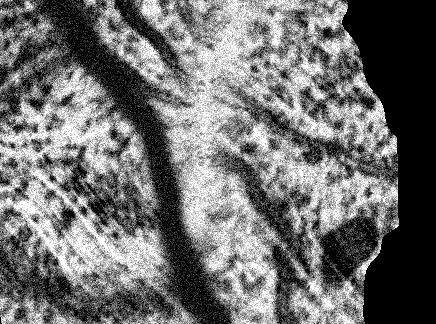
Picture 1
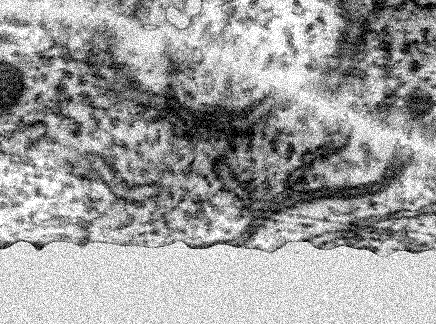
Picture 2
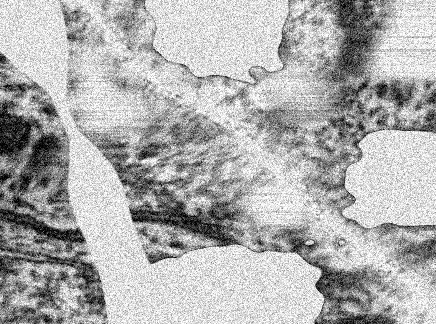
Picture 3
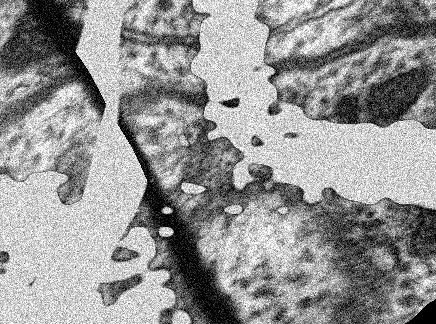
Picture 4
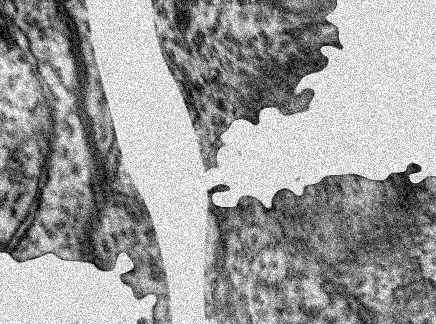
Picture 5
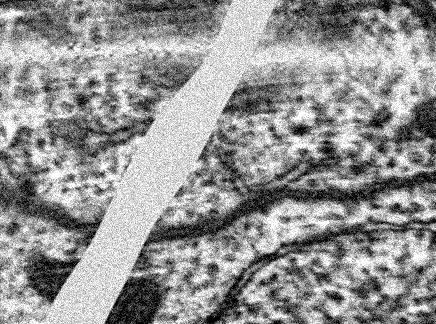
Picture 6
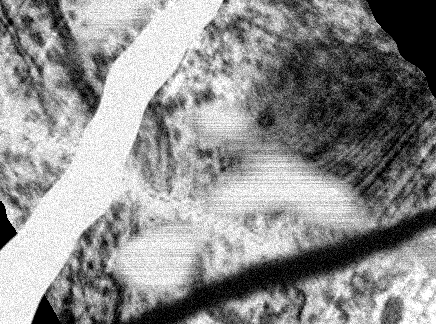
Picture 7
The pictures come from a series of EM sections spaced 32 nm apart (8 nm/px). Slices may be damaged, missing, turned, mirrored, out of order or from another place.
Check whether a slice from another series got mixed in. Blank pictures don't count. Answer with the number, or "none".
none

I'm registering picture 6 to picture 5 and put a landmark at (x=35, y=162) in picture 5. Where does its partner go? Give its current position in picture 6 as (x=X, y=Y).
(x=307, y=256)

